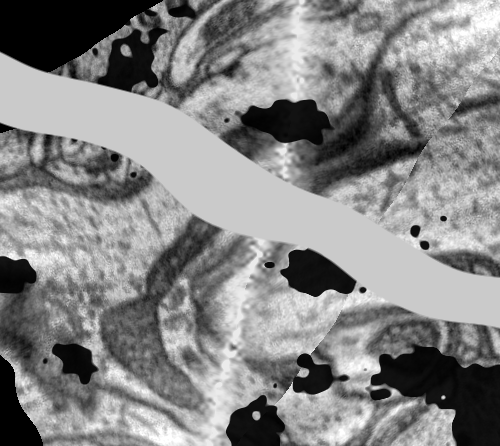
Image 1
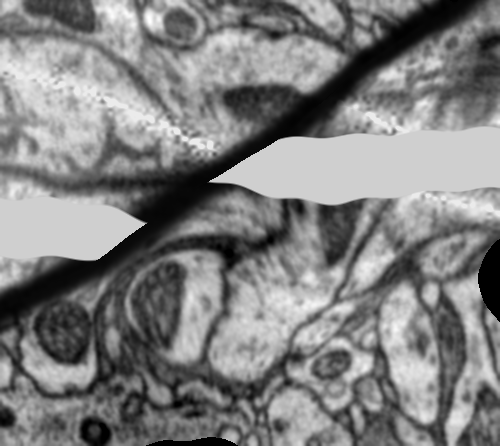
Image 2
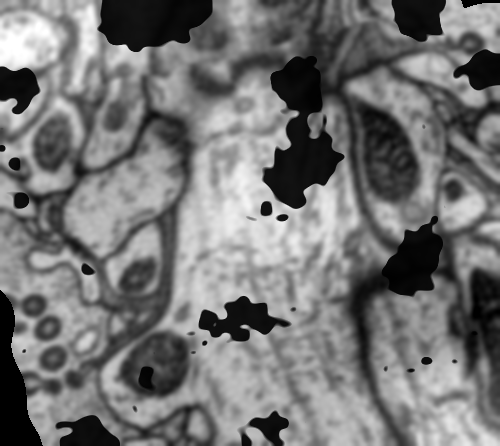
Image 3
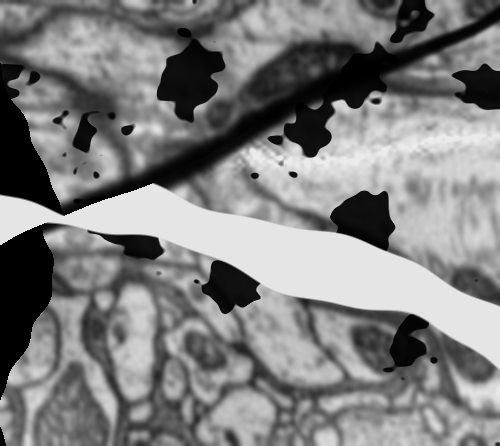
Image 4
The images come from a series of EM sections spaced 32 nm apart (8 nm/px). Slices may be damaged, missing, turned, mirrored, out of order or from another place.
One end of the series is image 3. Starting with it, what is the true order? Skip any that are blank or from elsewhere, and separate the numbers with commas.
3, 4, 2, 1

